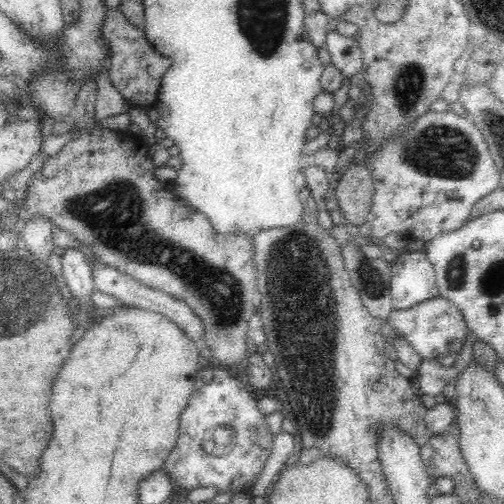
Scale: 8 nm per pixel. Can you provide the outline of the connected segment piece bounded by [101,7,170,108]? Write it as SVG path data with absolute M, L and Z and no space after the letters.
M119 7L107 8L101 28L103 41L109 46L110 80L118 92L133 105L154 107L162 76L170 68L170 57L158 54L148 42L143 28L138 28L122 14Z

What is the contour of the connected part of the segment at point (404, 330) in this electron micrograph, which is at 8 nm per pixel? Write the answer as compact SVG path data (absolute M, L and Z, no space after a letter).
M443 297L430 298L405 310L394 309L387 318L387 322L420 357L432 360L447 355L458 357L469 332L460 310Z

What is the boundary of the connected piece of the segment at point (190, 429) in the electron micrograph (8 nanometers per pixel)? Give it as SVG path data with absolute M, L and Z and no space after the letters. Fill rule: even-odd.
M208 362L197 372L193 393L180 416L176 446L163 465L165 473L180 488L191 491L201 486L214 486L217 492L235 492L234 496L247 493L268 460L273 436L266 427L266 417L258 409L254 390L250 390L246 382L234 378L232 372L230 368ZM218 426L230 428L234 438L222 456L212 456L204 452L202 444L206 434Z

